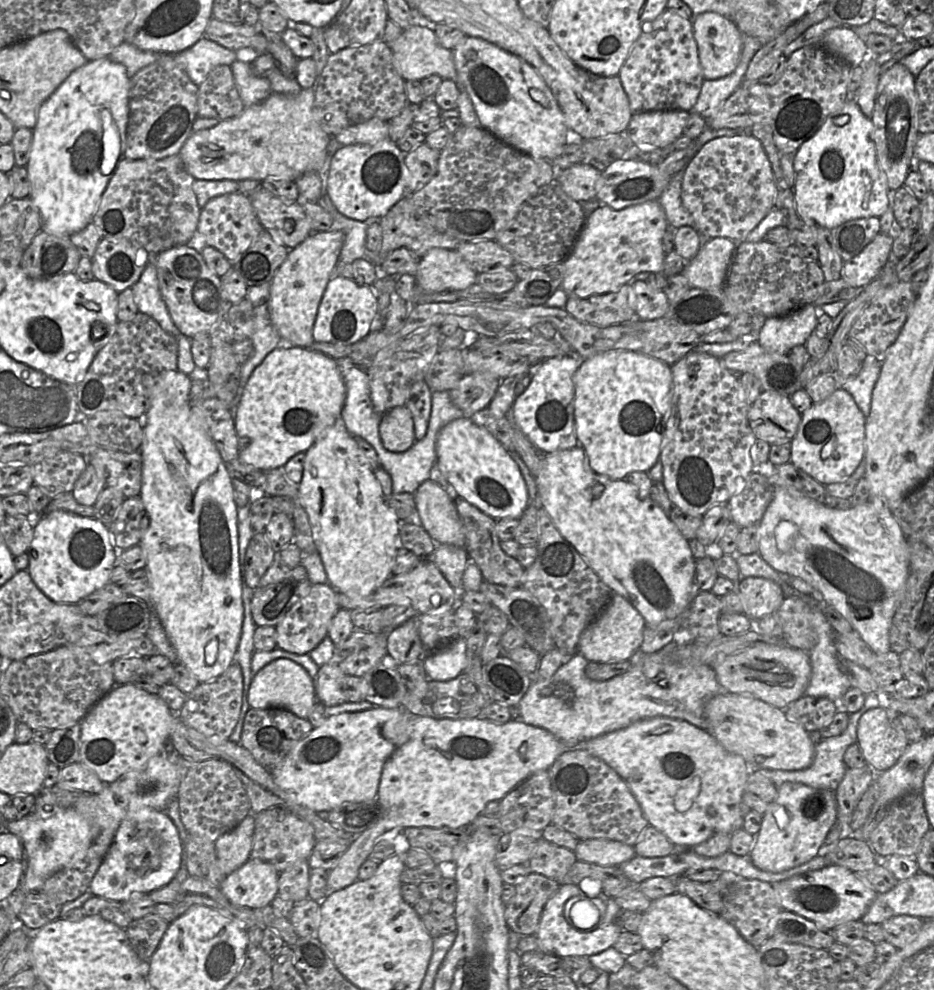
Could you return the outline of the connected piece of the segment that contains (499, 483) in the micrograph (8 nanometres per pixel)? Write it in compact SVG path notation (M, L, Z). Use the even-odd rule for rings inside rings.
M465 416L449 422L438 434L436 457L439 468L455 495L462 497L494 519L520 518L524 513L528 506L528 492L520 469L508 451L484 425L479 425Z

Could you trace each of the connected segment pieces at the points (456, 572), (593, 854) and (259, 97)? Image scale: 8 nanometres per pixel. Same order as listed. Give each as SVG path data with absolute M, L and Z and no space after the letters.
M436 544L431 558L450 585L460 590L464 570L469 562L466 548L450 544Z
M580 840L574 850L577 861L601 866L617 866L636 856L633 846L612 840Z
M237 59L231 65L234 80L245 107L264 101L272 93L268 77L256 76L251 64L250 59Z

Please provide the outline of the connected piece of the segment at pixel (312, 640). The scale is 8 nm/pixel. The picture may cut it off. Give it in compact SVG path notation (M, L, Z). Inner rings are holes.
M329 583L311 584L308 594L296 602L276 625L277 647L295 654L309 654L328 635L329 625L337 611L338 591Z

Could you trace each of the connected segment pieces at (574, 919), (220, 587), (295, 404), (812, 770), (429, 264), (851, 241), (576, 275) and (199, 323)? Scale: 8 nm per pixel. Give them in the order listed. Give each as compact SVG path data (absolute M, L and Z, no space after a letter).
M584 895L571 898L565 905L564 915L575 928L583 931L594 929L604 914L604 904Z
M179 370L163 372L152 388L150 405L144 415L143 441L139 450L142 456L142 488L139 496L149 517L149 525L139 544L147 557L147 564L144 569L149 575L151 584L150 605L156 608L168 640L179 657L179 663L182 663L200 683L204 683L221 676L236 660L236 652L244 621L243 579L239 563L238 507L234 500L231 477L212 438L200 424L197 416L191 411L189 404L190 390L190 377Z
M294 347L276 348L249 377L234 416L239 459L262 471L284 465L297 453L307 452L315 441L341 419L346 387L337 362L317 351Z
M871 693L866 695L863 707L849 715L847 728L842 734L839 736L822 739L821 742L815 745L814 759L808 768L795 771L774 769L759 769L758 771L760 771L765 777L769 778L777 787L786 782L791 782L803 784L812 788L836 791L848 769L843 761L843 755L850 745L857 742L857 727L861 716L872 708L879 706L885 707L886 699L887 694L885 693Z
M432 248L420 257L414 276L418 286L424 292L441 293L467 288L477 282L477 274L456 250Z
M878 217L850 220L832 230L835 247L843 262L860 254L880 233Z
M659 200L620 210L601 204L585 220L571 251L564 259L565 275L561 284L568 296L587 298L620 289L641 272L663 272L666 254L662 239L668 220Z
M186 244L176 245L152 257L152 261L157 270L161 296L182 334L192 339L199 333L209 333L218 321L227 317L232 303L224 297L220 277L209 269L194 248Z

